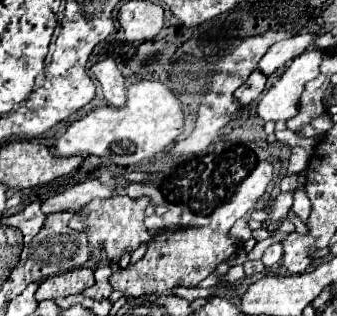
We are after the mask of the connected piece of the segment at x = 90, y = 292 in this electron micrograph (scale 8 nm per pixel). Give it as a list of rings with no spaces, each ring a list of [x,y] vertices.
[[[101,266],[95,270],[95,284],[91,288],[87,288],[83,294],[93,298],[93,300],[105,300],[111,296],[113,288],[109,284],[109,278],[111,278],[111,266]]]

